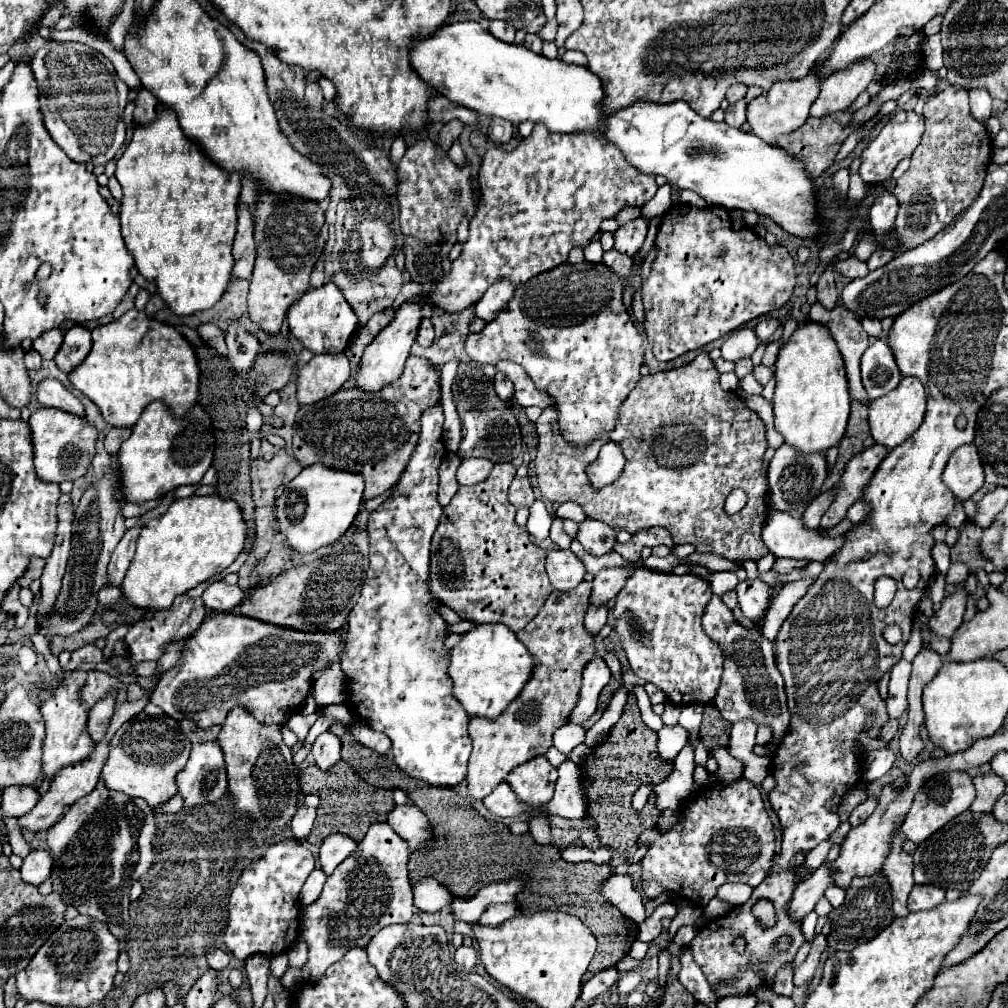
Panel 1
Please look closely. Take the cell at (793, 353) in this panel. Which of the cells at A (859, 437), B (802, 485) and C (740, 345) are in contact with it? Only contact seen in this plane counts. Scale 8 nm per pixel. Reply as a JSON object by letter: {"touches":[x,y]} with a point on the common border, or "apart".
{"A":{"touches":[847,423]},"B":{"touches":[802,453]},"C":"apart"}

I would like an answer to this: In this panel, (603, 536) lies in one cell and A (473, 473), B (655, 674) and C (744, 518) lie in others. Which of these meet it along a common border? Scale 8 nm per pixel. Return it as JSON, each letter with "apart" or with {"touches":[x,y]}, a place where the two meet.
{"A":"apart","B":{"touches":[588,551]},"C":{"touches":[601,521]}}

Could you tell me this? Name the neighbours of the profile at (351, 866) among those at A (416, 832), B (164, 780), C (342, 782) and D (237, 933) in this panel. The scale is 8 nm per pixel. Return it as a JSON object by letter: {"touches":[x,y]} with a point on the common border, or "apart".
{"A":{"touches":[399,836]},"B":"apart","C":{"touches":[369,828]},"D":{"touches":[299,920]}}

